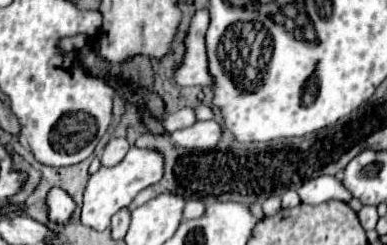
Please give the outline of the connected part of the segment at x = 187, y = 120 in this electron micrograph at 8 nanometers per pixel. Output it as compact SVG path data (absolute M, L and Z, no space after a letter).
M182 108L178 112L172 112L172 114L166 114L164 116L164 132L166 134L172 134L174 130L182 130L182 128L188 128L196 122L194 118L194 110L192 108Z

